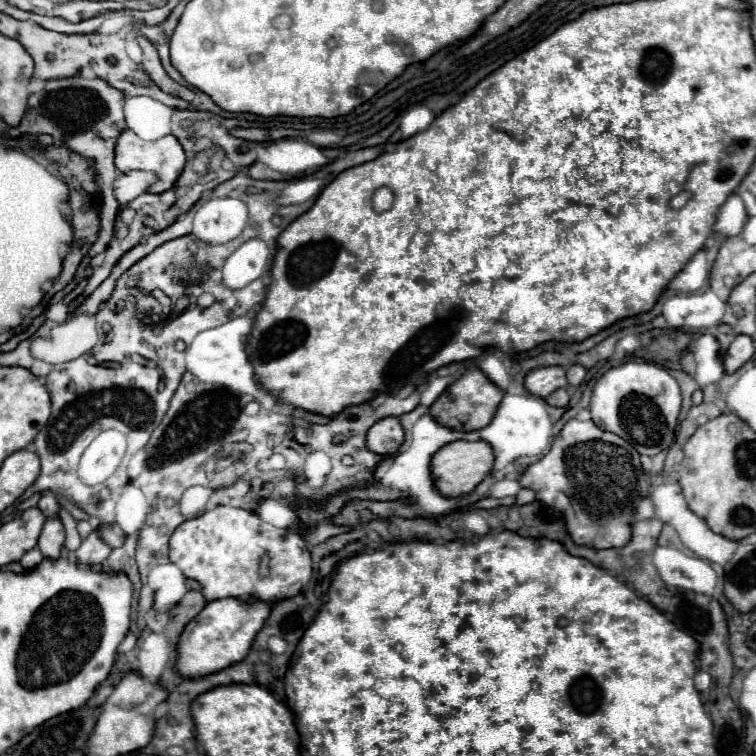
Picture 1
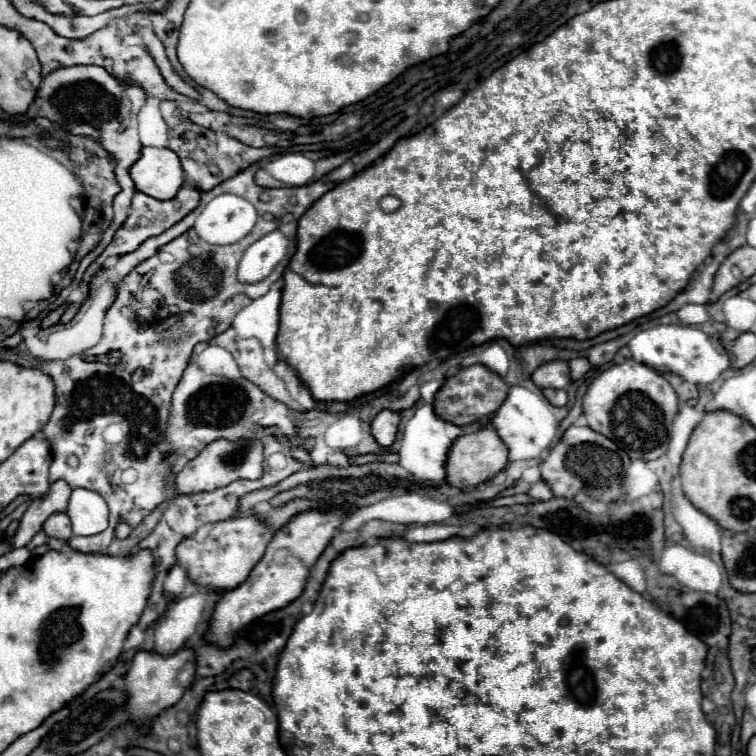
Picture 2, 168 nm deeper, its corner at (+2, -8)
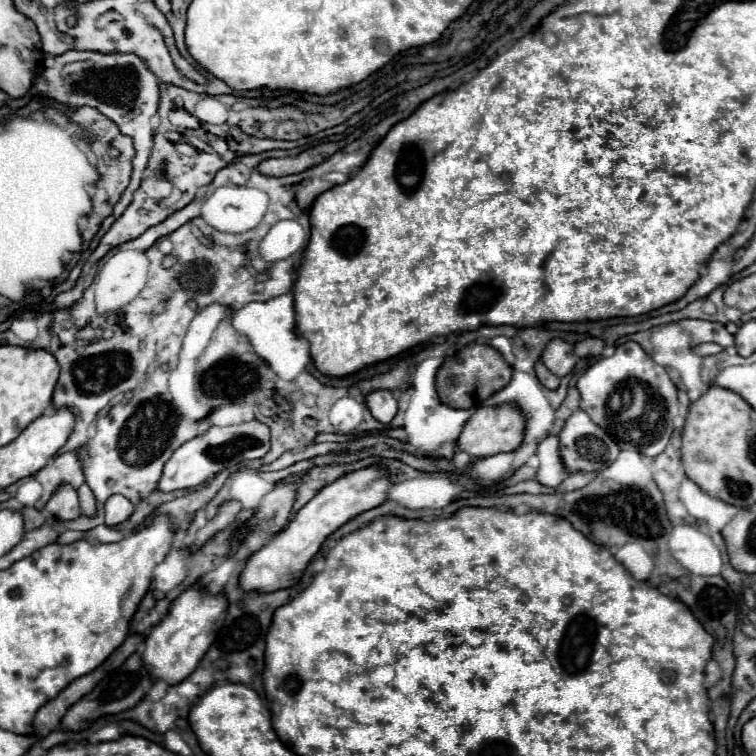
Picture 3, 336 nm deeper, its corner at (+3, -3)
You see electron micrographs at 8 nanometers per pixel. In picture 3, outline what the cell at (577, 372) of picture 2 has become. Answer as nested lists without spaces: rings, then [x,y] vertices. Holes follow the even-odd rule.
[[[587,337],[583,341],[579,341],[575,345],[575,355],[577,357],[599,357],[601,351],[603,351],[603,341],[601,339],[593,339],[593,337]]]

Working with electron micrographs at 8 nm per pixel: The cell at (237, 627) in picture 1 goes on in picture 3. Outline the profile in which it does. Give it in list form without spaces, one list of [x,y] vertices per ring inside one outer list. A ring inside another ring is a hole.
[[[367,467],[361,471],[353,471],[333,481],[329,487],[323,487],[305,507],[297,511],[293,519],[289,519],[287,527],[279,531],[271,543],[255,551],[245,569],[239,575],[239,587],[245,593],[273,593],[277,589],[287,589],[299,583],[305,567],[317,555],[323,541],[345,525],[349,519],[381,505],[385,501],[385,491],[391,487],[387,473],[383,467]]]

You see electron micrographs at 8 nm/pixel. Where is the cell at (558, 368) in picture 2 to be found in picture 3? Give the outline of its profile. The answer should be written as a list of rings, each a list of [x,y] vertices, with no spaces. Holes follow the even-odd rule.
[[[553,339],[549,341],[549,345],[545,347],[541,361],[545,363],[545,367],[557,375],[557,377],[565,377],[571,373],[571,369],[575,367],[575,355],[573,355],[573,345],[561,341],[561,339]]]

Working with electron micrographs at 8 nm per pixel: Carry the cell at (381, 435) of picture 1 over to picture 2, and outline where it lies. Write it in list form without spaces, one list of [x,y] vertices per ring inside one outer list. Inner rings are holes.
[[[380,410],[372,420],[372,434],[380,446],[390,446],[396,438],[400,414],[394,410]]]

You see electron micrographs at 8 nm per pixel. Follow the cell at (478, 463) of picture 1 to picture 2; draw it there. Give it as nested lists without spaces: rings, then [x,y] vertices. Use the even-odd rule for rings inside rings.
[[[492,424],[484,426],[478,432],[472,434],[464,434],[460,436],[450,452],[448,452],[448,462],[446,462],[446,480],[458,488],[464,486],[476,486],[480,482],[490,480],[494,474],[498,474],[504,466],[508,464],[508,448],[502,442],[502,438],[498,436],[498,432],[494,430]]]

